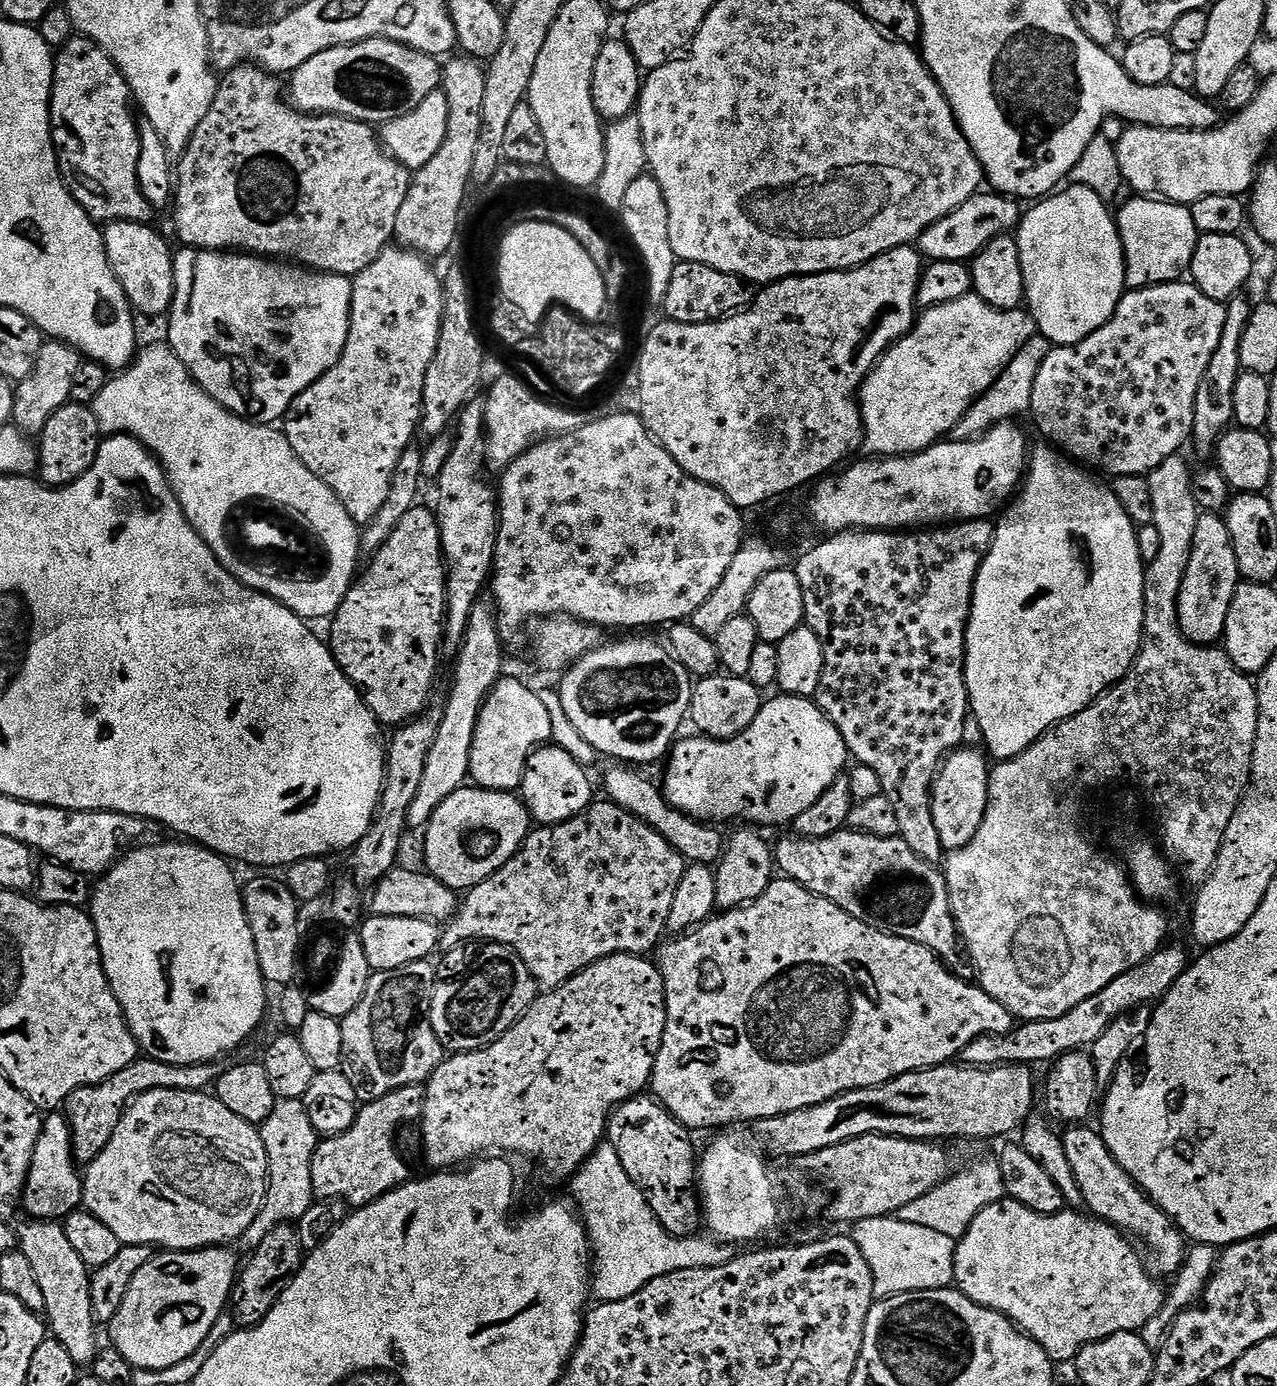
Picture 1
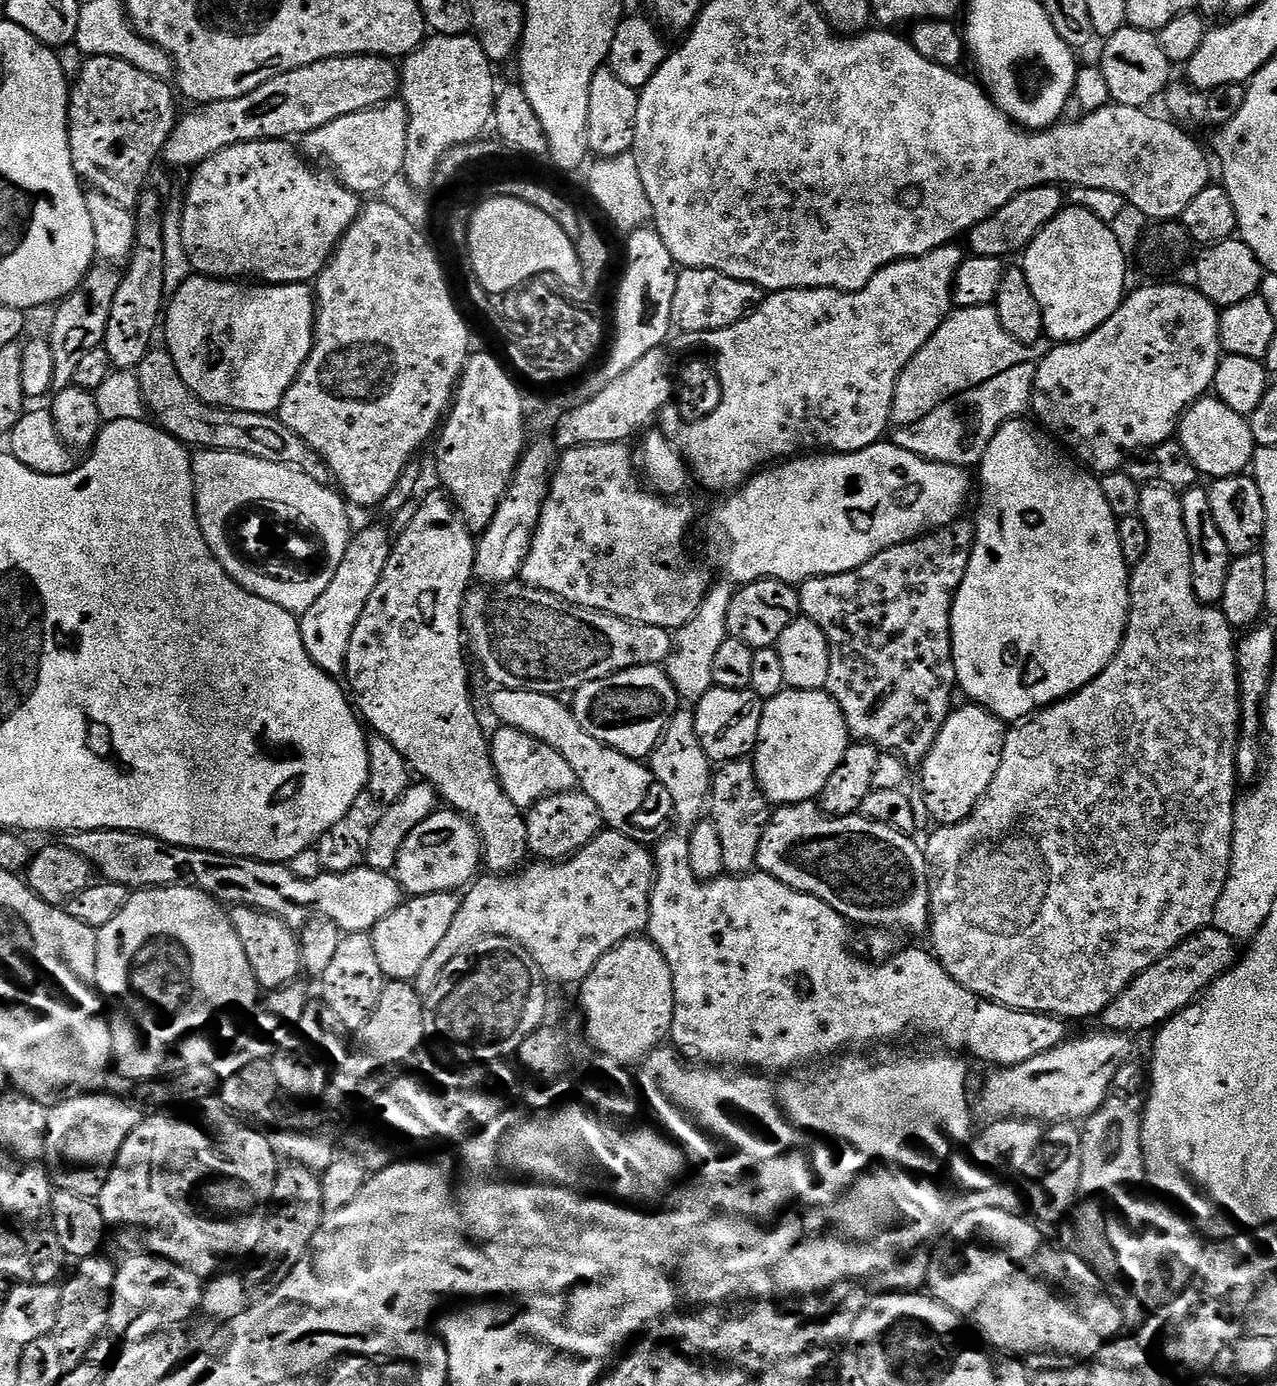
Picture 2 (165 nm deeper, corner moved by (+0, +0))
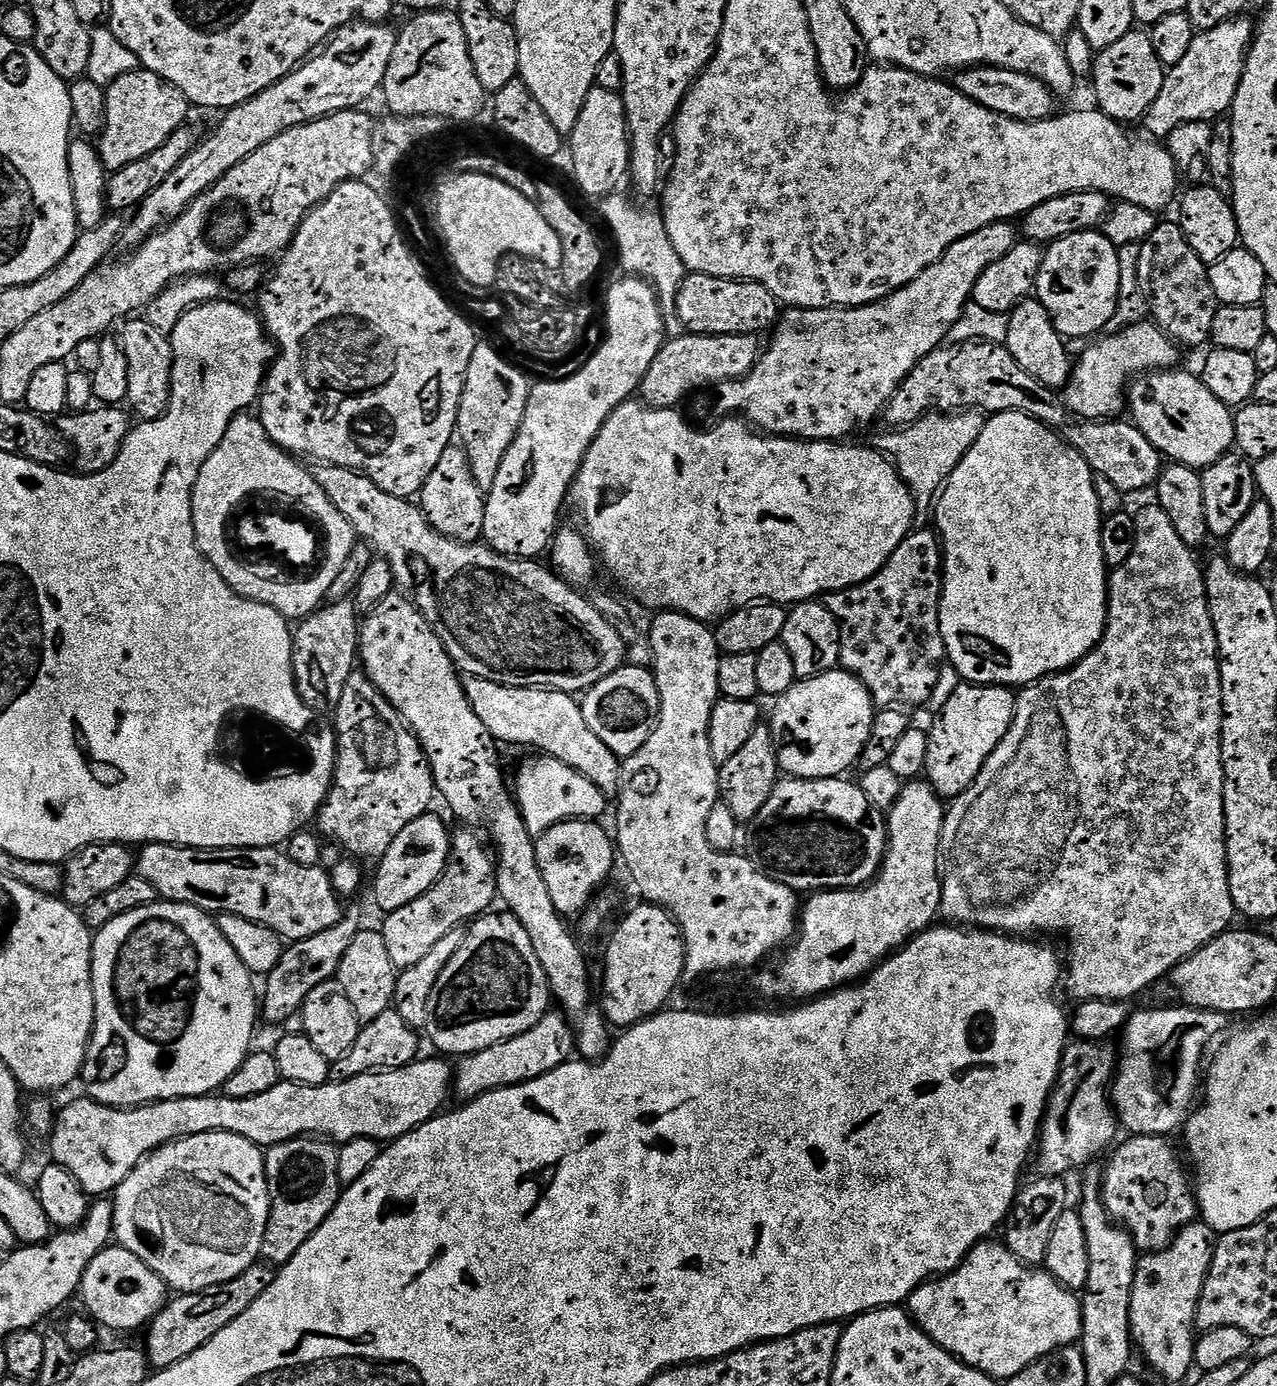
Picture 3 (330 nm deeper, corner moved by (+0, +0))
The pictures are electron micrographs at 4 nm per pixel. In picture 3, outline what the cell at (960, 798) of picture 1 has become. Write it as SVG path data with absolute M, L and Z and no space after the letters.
M957 683L957 688L948 696L948 701L940 708L940 717L933 722L932 728L927 729L930 750L926 754L927 783L941 798L955 798L966 791L976 779L980 777L980 771L986 766L990 754L1006 738L1006 734L1012 725L1012 719L1016 713L1017 693L1011 687L999 684L970 684Z

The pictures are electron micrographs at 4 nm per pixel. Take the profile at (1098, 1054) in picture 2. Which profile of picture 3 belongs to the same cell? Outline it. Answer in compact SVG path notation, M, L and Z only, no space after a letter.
M1179 1006L1180 1008L1150 1008L1146 1012L1136 1011L1129 1017L1128 1023L1122 1029L1120 1040L1120 1069L1117 1067L1114 1072L1114 1079L1110 1084L1110 1095L1112 1098L1112 1107L1116 1109L1116 1119L1122 1125L1125 1133L1133 1136L1167 1136L1171 1137L1172 1132L1179 1133L1184 1125L1188 1123L1188 1119L1192 1117L1192 1113L1198 1104L1198 1097L1202 1092L1202 1073L1206 1068L1206 1056L1204 1060L1204 1051L1208 1047L1213 1047L1212 1039L1223 1030L1227 1024L1230 1024L1229 1017L1222 1012L1207 1012L1201 1008L1189 1008L1187 1006Z

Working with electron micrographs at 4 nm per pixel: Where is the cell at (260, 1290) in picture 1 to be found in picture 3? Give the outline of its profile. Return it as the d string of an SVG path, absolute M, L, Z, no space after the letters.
M301 1138L275 1144L264 1152L264 1165L268 1179L268 1225L260 1247L261 1257L269 1265L283 1266L306 1246L306 1242L326 1222L342 1195L342 1185L338 1178L338 1148L335 1143L324 1138Z

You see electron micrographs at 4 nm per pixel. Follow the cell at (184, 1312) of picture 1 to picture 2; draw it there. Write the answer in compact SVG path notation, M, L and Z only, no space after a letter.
M132 1254L127 1258L119 1261L112 1291L108 1327L113 1337L121 1336L124 1342L145 1340L170 1328L187 1325L187 1320L201 1311L205 1287L201 1277L161 1256Z

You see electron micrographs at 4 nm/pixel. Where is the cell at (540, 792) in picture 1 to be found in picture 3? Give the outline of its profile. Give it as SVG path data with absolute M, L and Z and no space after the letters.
M567 820L558 826L550 826L546 834L535 837L542 878L550 889L554 910L558 910L562 917L579 917L607 885L604 883L612 872L612 863L617 863L618 853L613 837L602 825L594 820Z

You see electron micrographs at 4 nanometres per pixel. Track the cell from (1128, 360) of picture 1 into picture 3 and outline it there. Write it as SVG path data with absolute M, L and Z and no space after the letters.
M1148 318L1112 336L1101 335L1092 343L1096 342L1081 354L1080 360L1078 356L1072 376L1062 392L1062 399L1068 405L1069 412L1082 420L1114 420L1123 417L1130 381L1141 374L1168 370L1175 365L1172 363L1176 360L1177 345L1173 337Z

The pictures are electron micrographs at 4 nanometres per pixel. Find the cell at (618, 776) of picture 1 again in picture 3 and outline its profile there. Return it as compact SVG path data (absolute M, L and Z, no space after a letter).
M469 679L466 691L474 714L482 718L486 730L501 745L529 744L537 753L553 756L578 770L605 796L617 795L620 787L621 761L586 726L583 707L566 692L547 692L545 688L504 688L498 682Z

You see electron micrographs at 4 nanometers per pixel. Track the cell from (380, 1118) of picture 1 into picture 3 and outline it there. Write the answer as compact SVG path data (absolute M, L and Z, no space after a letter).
M549 1010L545 1016L526 1034L518 1034L498 1046L490 1046L481 1052L475 1052L472 1056L463 1057L459 1061L454 1072L454 1092L460 1095L461 1101L467 1102L476 1097L492 1092L496 1088L513 1088L519 1084L525 1084L531 1080L542 1078L542 1074L550 1074L550 1070L558 1070L558 1066L569 1063L576 1052L576 1034L572 1031L567 1016L559 1010Z

